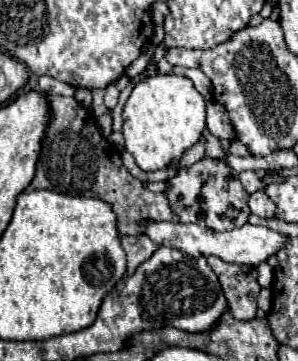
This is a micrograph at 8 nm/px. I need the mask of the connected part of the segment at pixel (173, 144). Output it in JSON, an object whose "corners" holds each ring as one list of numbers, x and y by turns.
{"corners":[[156,74,134,86,134,90,130,92,124,104,122,118,124,118,124,130,122,130,124,144,126,150,134,156,136,164,142,170,162,170,170,166,172,160,180,160,184,150,188,150,202,138,202,130,206,128,206,102,200,96,200,92,194,88,190,78,176,74]]}

